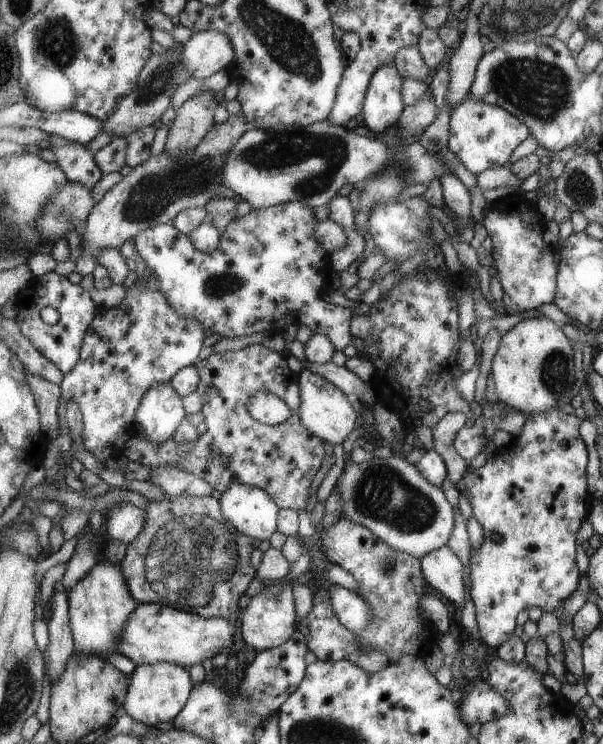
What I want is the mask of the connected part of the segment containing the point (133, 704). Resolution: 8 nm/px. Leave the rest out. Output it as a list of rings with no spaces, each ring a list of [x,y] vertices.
[[[171,661],[137,665],[129,678],[128,694],[122,704],[124,713],[146,726],[171,721],[184,708],[192,690],[189,675],[185,668]]]

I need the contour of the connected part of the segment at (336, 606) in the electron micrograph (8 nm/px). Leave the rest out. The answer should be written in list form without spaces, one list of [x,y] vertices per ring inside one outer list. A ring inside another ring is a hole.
[[[331,585],[328,588],[330,606],[333,614],[353,633],[359,633],[366,628],[372,618],[368,604],[356,593]]]

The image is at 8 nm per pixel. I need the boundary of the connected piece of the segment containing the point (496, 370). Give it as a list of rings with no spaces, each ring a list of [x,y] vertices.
[[[547,317],[525,318],[502,333],[490,362],[490,373],[496,400],[527,415],[539,414],[571,400],[570,390],[575,382],[573,350],[555,322]]]

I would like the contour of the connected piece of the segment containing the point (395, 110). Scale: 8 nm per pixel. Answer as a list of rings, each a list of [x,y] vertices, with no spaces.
[[[393,64],[377,67],[369,81],[368,90],[364,96],[364,108],[361,109],[360,124],[366,126],[374,137],[378,137],[385,130],[391,130],[400,118],[405,104],[402,98],[403,78]]]

